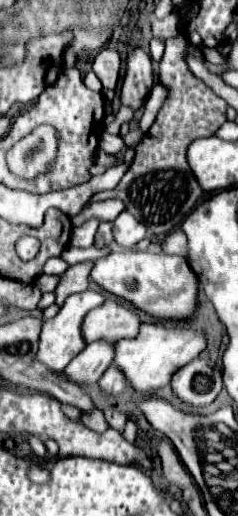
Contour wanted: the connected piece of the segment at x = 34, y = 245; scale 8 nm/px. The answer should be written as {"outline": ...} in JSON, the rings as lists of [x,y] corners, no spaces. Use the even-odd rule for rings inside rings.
{"outline":[[[21,237],[17,241],[17,253],[19,257],[23,257],[23,261],[34,259],[40,249],[40,242],[35,237]]]}

